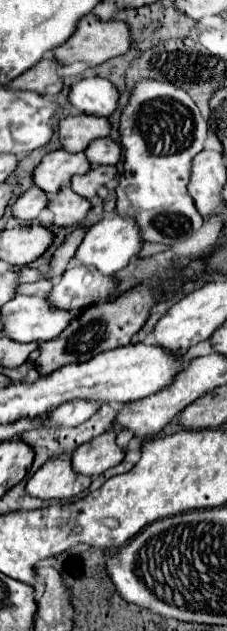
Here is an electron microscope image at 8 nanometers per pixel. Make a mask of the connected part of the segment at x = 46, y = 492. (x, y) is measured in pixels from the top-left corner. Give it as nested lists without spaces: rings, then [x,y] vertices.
[[[56,457],[30,477],[26,493],[38,499],[74,499],[90,487],[90,481],[90,477],[74,475],[66,457]]]

